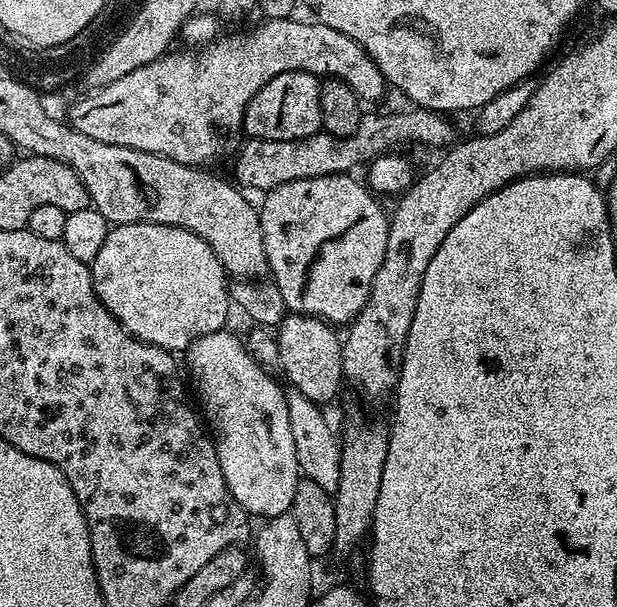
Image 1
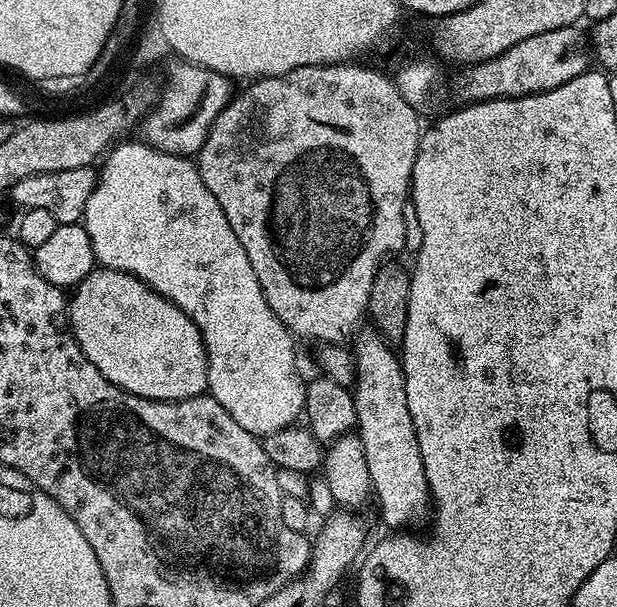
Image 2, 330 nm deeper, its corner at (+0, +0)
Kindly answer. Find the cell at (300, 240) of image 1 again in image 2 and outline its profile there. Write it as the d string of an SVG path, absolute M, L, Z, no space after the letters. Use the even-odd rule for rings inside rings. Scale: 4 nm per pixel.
M375 330L355 333L354 345L354 387L351 389L356 407L356 427L362 451L366 453L366 466L370 466L370 482L374 499L380 503L380 516L388 530L412 530L415 524L424 520L424 515L430 512L430 497L428 483L422 466L422 450L418 450L418 438L414 434L414 422L410 418L410 406L406 406L406 378L402 360L396 356L387 340L380 337Z

